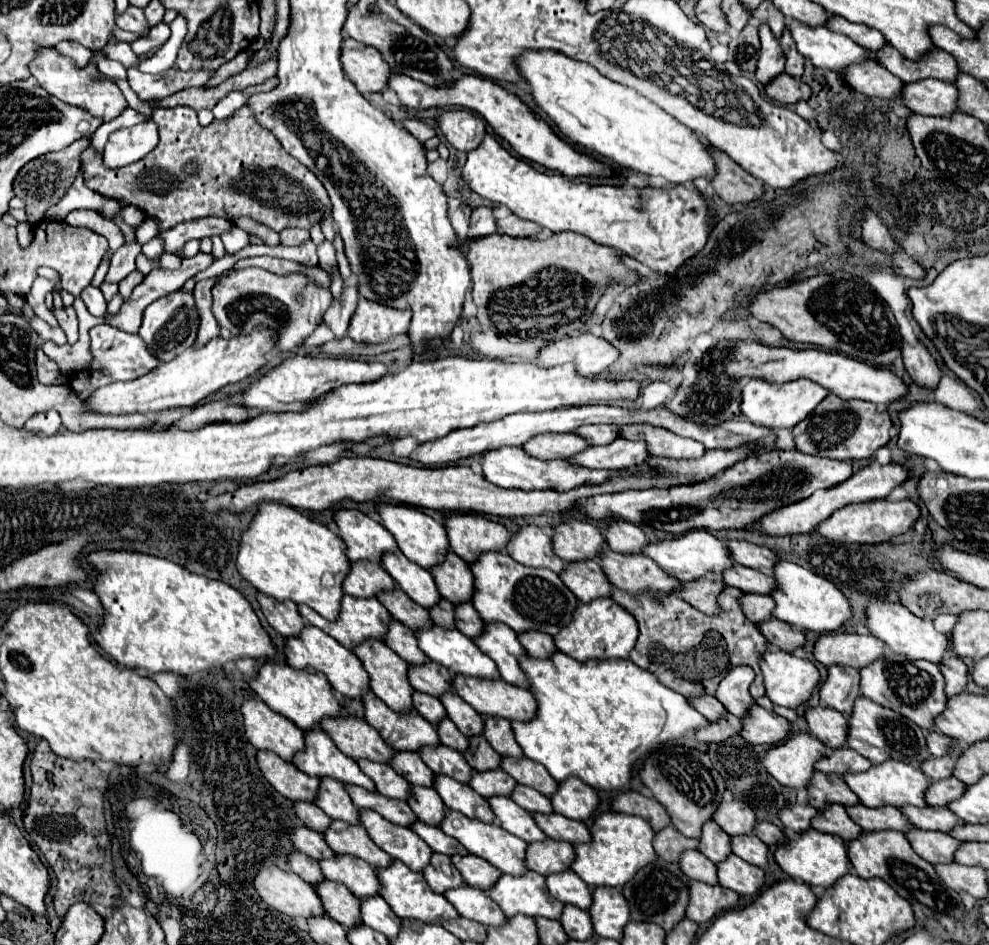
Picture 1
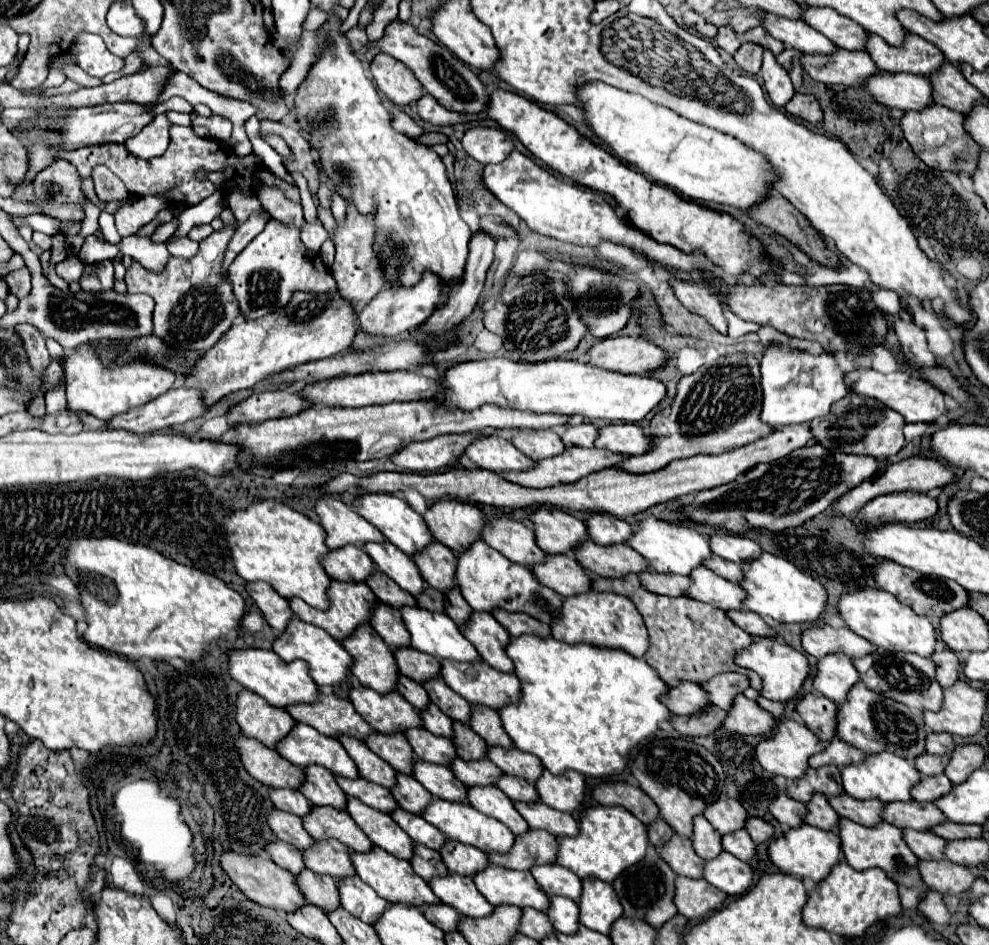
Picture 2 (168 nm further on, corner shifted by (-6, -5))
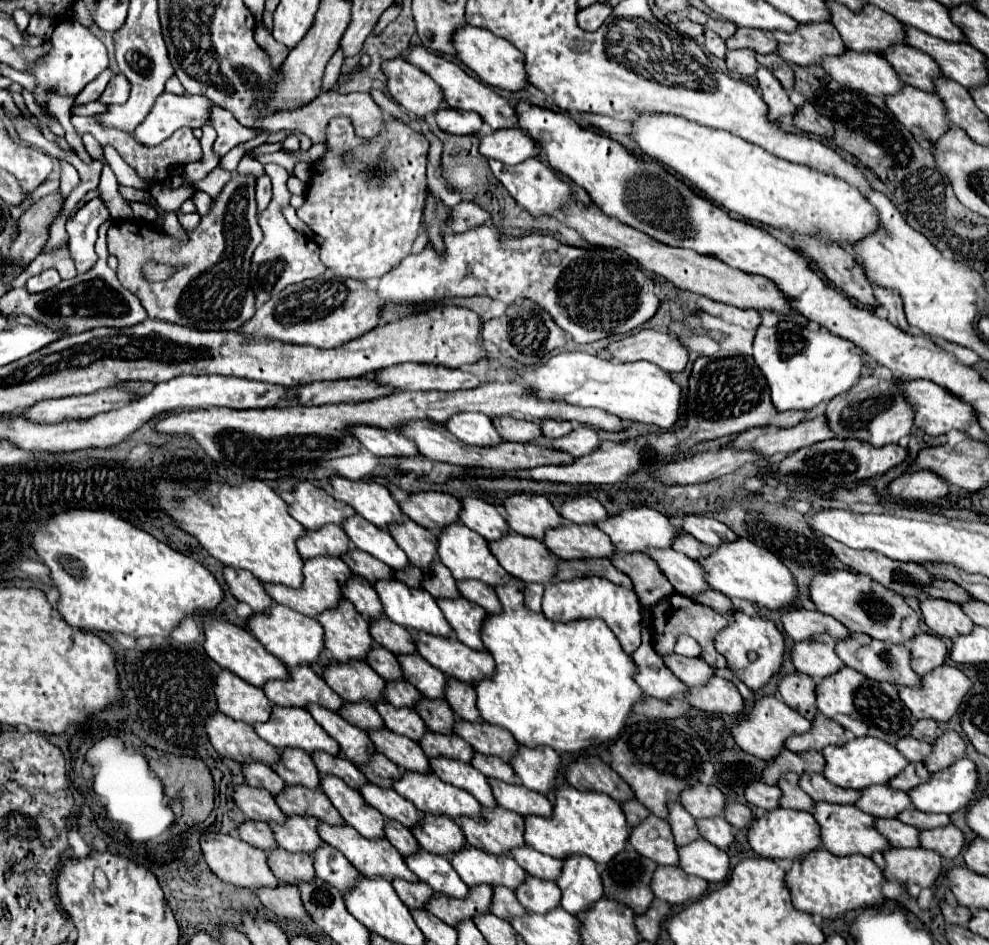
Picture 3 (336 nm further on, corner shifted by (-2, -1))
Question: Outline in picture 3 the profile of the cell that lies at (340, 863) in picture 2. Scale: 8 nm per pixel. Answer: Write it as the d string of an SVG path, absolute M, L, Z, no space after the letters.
M288 817L284 825L270 825L270 829L282 849L294 853L312 853L322 843L316 825L316 817Z

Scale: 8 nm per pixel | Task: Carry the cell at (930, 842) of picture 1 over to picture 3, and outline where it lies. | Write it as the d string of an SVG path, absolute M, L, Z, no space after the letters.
M876 819L874 829L880 831L880 835L886 837L886 841L892 847L916 847L918 845L918 829L898 819Z

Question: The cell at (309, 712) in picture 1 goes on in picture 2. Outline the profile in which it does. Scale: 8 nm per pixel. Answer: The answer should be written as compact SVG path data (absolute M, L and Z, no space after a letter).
M244 649L244 651L232 651L230 653L230 675L236 679L242 687L250 689L252 693L264 697L274 707L292 707L300 703L314 703L318 701L320 689L312 681L306 661L292 661L284 663L274 651L264 649Z

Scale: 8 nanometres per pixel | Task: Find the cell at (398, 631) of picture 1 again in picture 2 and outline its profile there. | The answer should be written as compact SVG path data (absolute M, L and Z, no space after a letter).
M378 603L372 613L372 627L384 639L384 643L394 651L400 647L410 647L410 633L400 617L400 611Z

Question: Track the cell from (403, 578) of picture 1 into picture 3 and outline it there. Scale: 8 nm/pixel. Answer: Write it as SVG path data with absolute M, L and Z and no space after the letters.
M360 515L348 517L348 521L344 521L342 529L346 531L346 535L354 543L354 547L384 561L388 567L404 569L408 565L406 553L396 545L396 541L392 539L392 535L386 529L380 529L380 527L368 523Z

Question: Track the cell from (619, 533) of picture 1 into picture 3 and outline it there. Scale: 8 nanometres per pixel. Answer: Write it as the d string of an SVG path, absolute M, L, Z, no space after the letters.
M580 495L574 499L566 499L560 505L560 515L572 523L598 523L608 517L606 509L600 505L598 499L590 495Z

